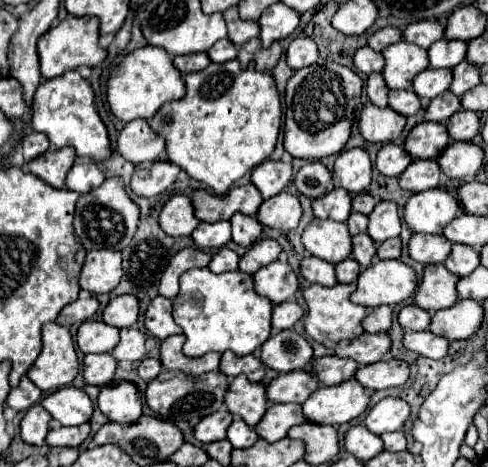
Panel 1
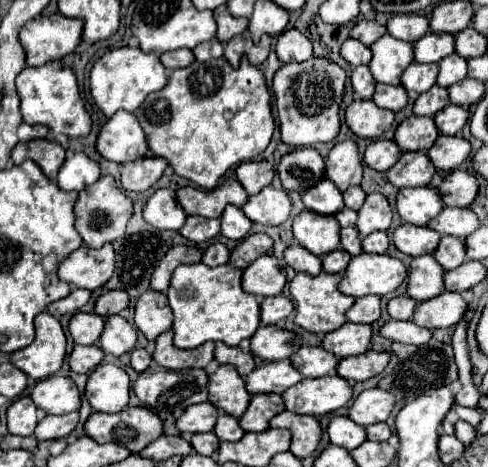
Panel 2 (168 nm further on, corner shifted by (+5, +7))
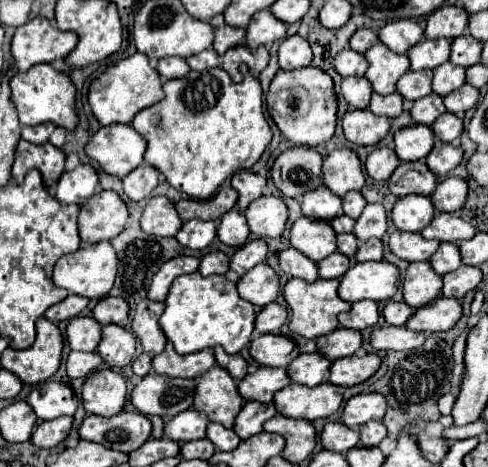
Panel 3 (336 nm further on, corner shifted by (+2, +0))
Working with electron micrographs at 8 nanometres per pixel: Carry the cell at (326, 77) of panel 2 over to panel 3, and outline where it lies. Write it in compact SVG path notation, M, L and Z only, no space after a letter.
M299 67L293 71L277 71L267 93L267 109L285 139L303 147L317 147L333 137L337 121L337 97L333 79L319 67Z

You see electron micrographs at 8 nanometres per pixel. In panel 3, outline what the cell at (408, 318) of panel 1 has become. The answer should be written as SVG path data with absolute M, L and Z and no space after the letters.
M389 301L383 309L383 317L389 325L405 325L405 321L411 317L413 309L407 303L397 303L397 301Z

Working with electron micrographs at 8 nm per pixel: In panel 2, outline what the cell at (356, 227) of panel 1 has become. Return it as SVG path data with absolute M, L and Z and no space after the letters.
M344 208L344 210L340 210L340 212L336 214L336 220L340 222L342 228L346 228L346 226L356 226L358 214L356 214L354 210L350 210L350 208Z

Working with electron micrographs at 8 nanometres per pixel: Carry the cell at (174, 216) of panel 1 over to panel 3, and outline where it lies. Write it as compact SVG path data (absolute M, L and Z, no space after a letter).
M153 197L141 215L141 229L157 237L173 237L181 229L175 205L167 197Z

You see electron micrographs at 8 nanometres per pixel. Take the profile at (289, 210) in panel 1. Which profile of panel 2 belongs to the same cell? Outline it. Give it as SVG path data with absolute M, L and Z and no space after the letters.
M266 186L266 188L262 188L262 192L250 196L242 210L252 222L278 226L278 224L286 222L290 208L292 208L292 204L284 190Z

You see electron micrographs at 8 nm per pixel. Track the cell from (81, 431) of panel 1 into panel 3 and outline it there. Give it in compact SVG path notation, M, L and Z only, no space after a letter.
M59 417L53 421L43 421L31 435L31 443L35 447L55 447L61 443L71 431L73 417Z

